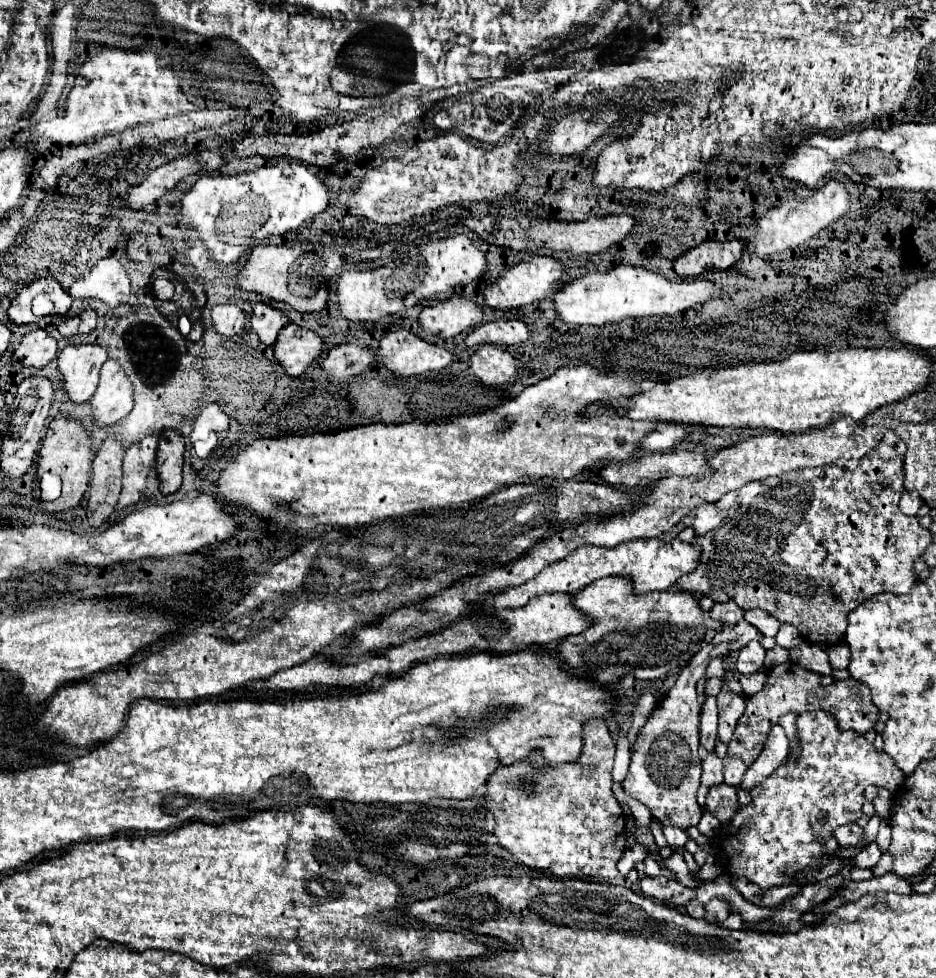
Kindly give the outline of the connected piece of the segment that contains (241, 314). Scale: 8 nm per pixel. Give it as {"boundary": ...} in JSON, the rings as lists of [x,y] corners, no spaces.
{"boundary":[[[226,303],[226,305],[212,307],[212,321],[214,321],[214,327],[218,333],[222,333],[226,337],[234,337],[246,329],[248,315],[242,307]]]}

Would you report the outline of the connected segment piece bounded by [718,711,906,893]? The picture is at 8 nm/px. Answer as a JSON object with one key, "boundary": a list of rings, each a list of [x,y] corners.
{"boundary":[[[804,713],[796,717],[796,741],[798,753],[788,757],[784,765],[780,765],[770,777],[766,777],[760,785],[750,791],[752,801],[748,805],[740,805],[734,817],[720,827],[720,849],[724,855],[726,871],[738,879],[746,879],[760,887],[766,893],[772,887],[792,885],[794,875],[806,869],[820,869],[824,859],[832,859],[838,851],[836,837],[832,831],[836,827],[856,823],[862,815],[864,805],[864,789],[868,785],[878,785],[888,791],[898,791],[900,783],[904,783],[906,775],[888,759],[888,755],[876,751],[872,743],[868,743],[862,735],[854,731],[838,731],[834,719],[824,713]]]}

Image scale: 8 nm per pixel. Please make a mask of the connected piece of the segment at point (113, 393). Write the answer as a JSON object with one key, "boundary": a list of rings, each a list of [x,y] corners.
{"boundary":[[[108,359],[100,371],[100,383],[90,403],[94,409],[94,419],[98,425],[112,425],[124,419],[134,405],[134,387],[126,375],[126,371],[116,363],[116,359]]]}

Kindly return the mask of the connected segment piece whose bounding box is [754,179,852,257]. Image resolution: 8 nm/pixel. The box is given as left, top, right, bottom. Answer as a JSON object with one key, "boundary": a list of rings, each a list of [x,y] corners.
{"boundary":[[[830,179],[812,197],[806,197],[802,201],[786,201],[782,205],[770,209],[756,223],[756,247],[754,247],[754,253],[760,255],[760,257],[766,257],[766,255],[772,255],[772,253],[782,253],[786,249],[800,247],[804,241],[808,241],[810,237],[818,235],[822,229],[830,227],[840,217],[844,217],[846,211],[850,209],[850,203],[852,203],[852,199],[850,199],[850,193],[846,191],[846,187],[840,181]]]}

